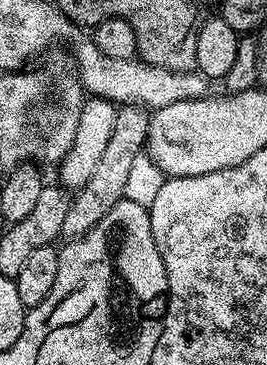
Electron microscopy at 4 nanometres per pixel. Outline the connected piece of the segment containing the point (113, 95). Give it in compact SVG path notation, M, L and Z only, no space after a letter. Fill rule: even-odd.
M83 35L75 45L73 64L80 83L90 96L103 97L106 101L116 102L120 106L141 105L148 111L154 111L161 107L169 107L169 103L192 101L198 97L206 97L209 93L208 78L198 71L173 73L147 65L138 59L109 59L109 55L101 55L101 51L97 51L97 47L87 35Z

